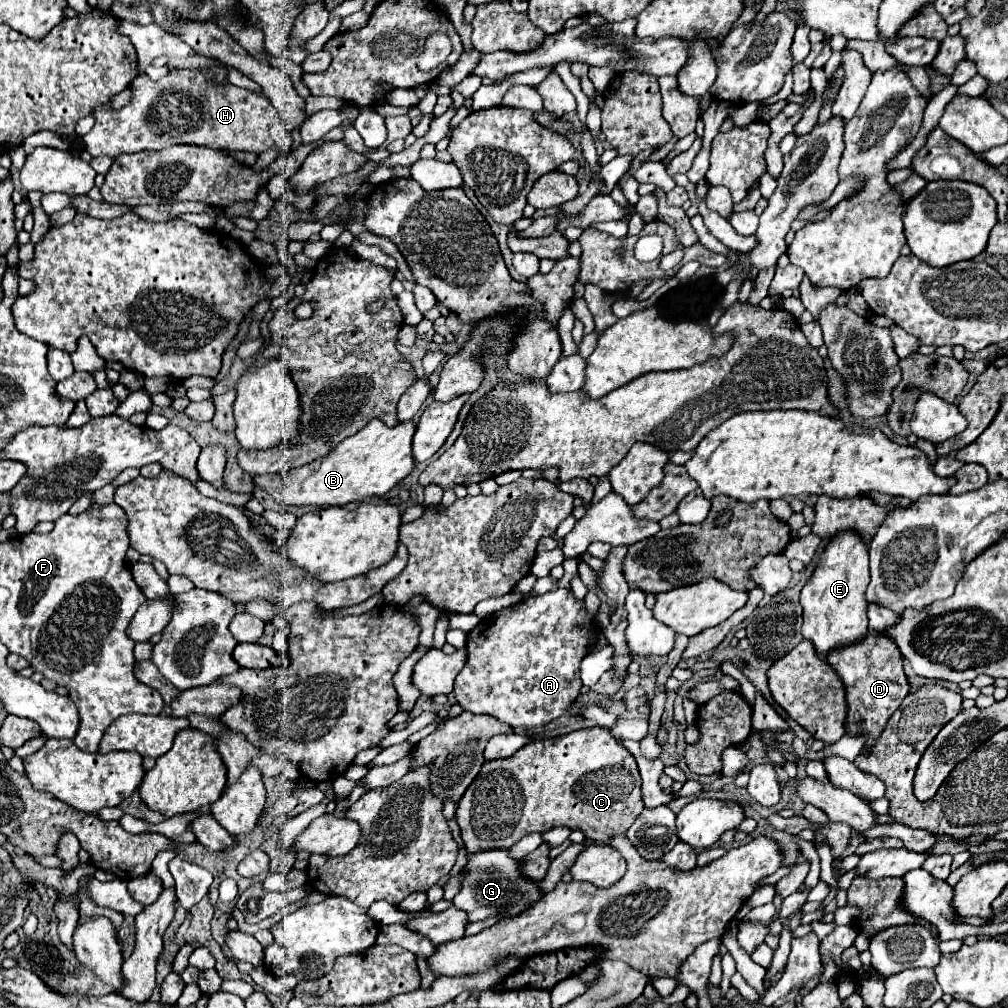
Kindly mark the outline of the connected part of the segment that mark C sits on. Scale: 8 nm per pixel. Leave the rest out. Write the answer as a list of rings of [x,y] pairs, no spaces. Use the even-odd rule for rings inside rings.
[[[586,728],[560,738],[532,740],[506,760],[486,762],[458,800],[456,818],[464,846],[474,854],[488,848],[512,848],[522,836],[546,832],[556,826],[568,826],[570,830],[578,828],[586,838],[610,844],[614,836],[628,832],[642,810],[642,778],[634,756],[606,728]]]

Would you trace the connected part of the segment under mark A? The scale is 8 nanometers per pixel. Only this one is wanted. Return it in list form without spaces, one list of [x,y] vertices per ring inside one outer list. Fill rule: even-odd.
[[[564,588],[552,590],[544,596],[524,598],[514,606],[502,608],[482,618],[480,624],[468,632],[468,660],[454,680],[454,696],[464,710],[476,714],[494,714],[514,728],[534,730],[546,726],[555,718],[564,716],[580,694],[580,660],[588,654],[594,630],[600,628],[584,610],[584,602],[576,602],[574,594]]]

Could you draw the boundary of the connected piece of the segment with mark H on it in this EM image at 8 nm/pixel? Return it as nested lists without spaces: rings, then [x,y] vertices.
[[[214,66],[208,70],[196,70],[196,72],[186,70],[184,76],[180,72],[172,72],[158,82],[152,82],[147,75],[139,75],[134,78],[132,86],[134,86],[134,98],[126,108],[114,112],[114,110],[108,110],[106,106],[98,106],[98,110],[94,110],[96,124],[82,138],[84,148],[92,156],[102,154],[102,156],[116,158],[124,152],[158,150],[158,148],[166,146],[166,142],[170,142],[170,144],[182,144],[182,142],[202,144],[202,146],[210,146],[216,150],[244,150],[244,152],[254,152],[254,154],[262,154],[264,150],[274,146],[274,140],[270,136],[270,124],[276,118],[280,118],[278,110],[274,106],[270,106],[270,98],[264,92],[250,92],[246,88],[228,84],[226,70],[222,66]]]

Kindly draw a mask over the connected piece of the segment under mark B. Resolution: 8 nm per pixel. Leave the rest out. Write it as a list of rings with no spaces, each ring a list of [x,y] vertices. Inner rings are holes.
[[[374,418],[358,434],[342,440],[330,454],[310,462],[298,470],[254,476],[254,482],[268,490],[280,504],[318,504],[318,506],[344,506],[350,502],[362,502],[368,496],[384,496],[396,484],[400,484],[414,470],[412,436],[414,422],[400,422],[390,428],[382,420]]]

